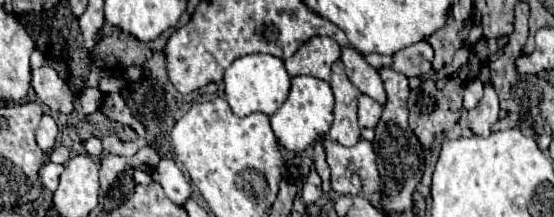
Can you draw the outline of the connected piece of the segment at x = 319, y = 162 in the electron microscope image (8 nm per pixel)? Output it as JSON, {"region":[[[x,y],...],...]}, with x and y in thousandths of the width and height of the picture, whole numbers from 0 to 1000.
{"region":[[[572,641],[565,659],[569,677],[569,724],[565,724],[565,751],[569,751],[569,779],[576,797],[576,816],[583,825],[583,880],[594,889],[597,880],[597,834],[594,834],[594,760],[587,742],[587,687],[583,687],[583,659]]]}

